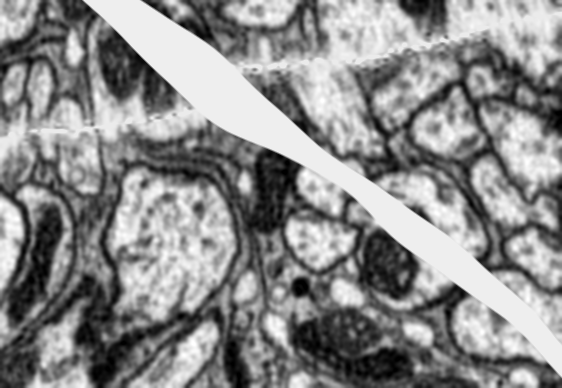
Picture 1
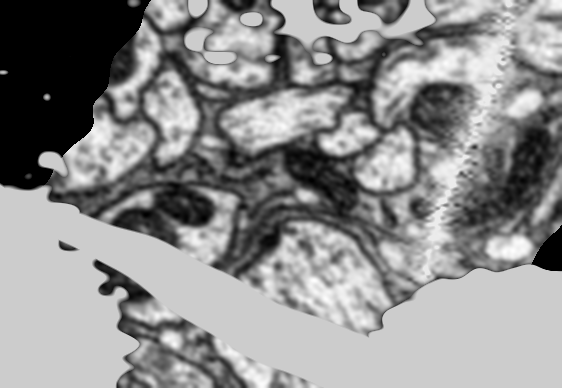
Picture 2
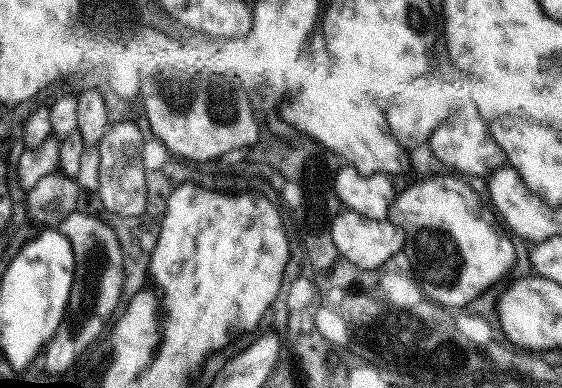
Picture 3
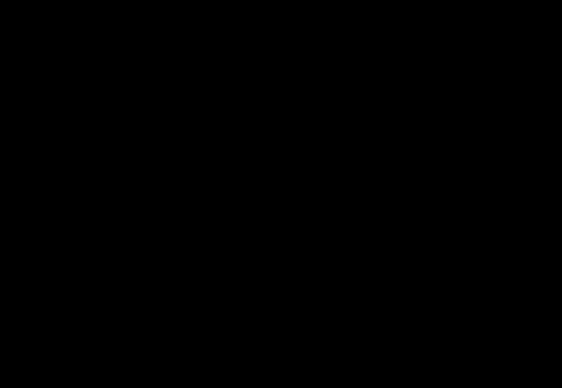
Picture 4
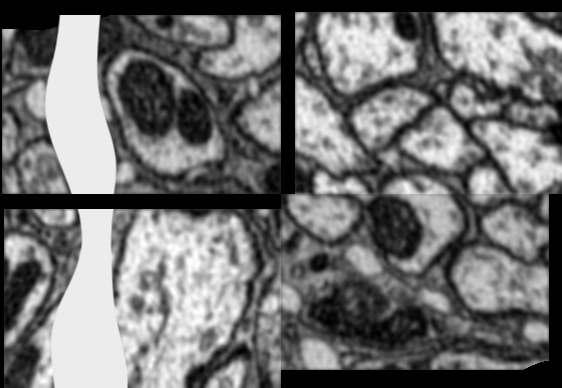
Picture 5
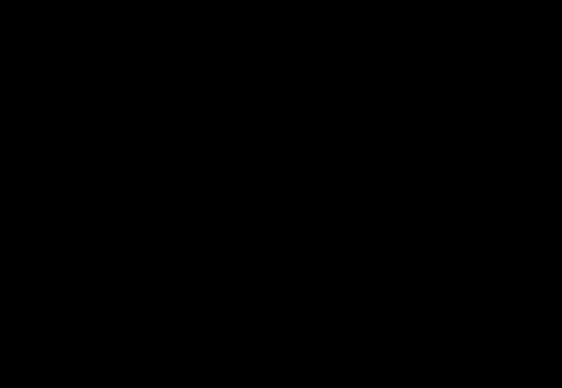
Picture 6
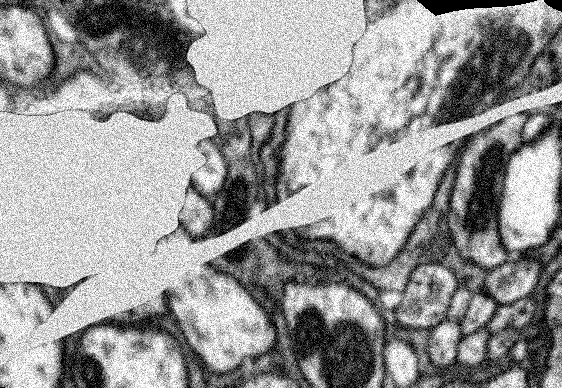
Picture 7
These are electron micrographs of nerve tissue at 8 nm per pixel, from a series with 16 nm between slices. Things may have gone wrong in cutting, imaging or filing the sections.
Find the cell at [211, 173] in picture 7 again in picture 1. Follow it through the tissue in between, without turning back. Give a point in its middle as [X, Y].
[321, 245]

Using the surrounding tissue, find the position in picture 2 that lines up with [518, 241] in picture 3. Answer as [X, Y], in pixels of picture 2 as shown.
[482, 25]

